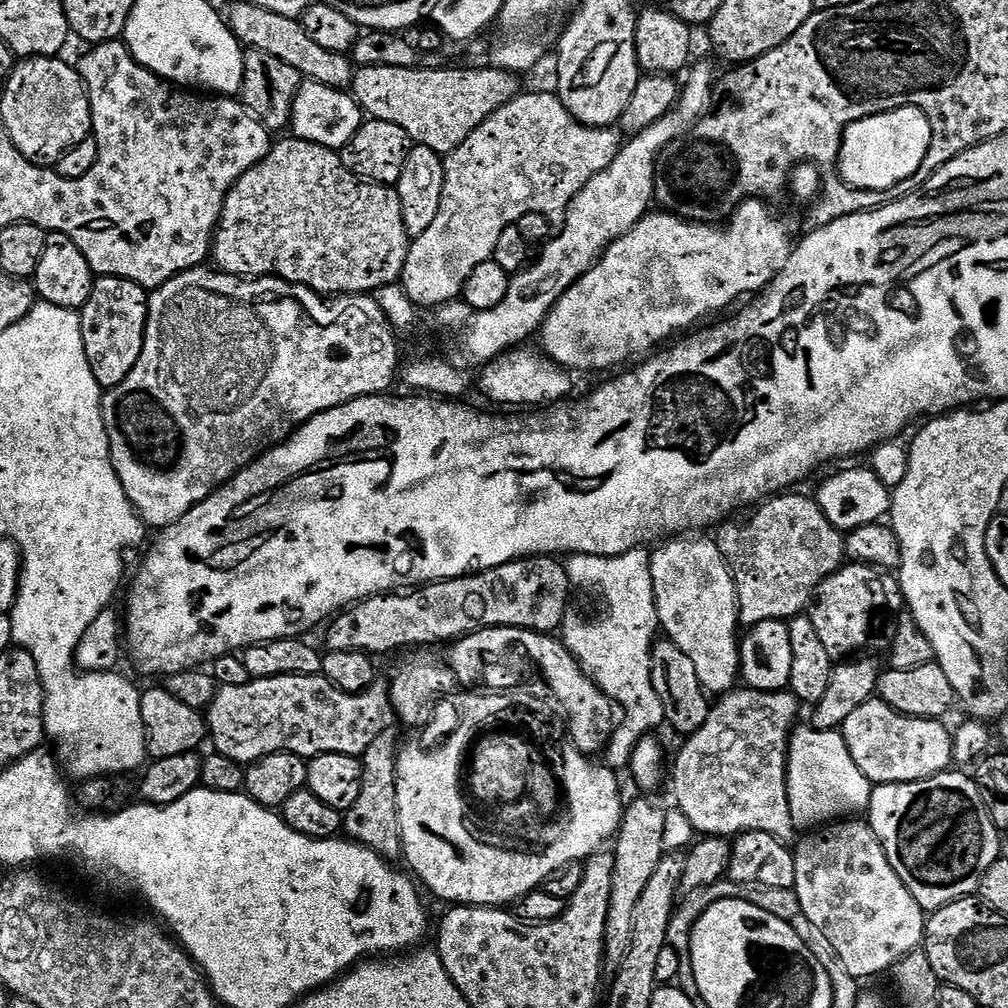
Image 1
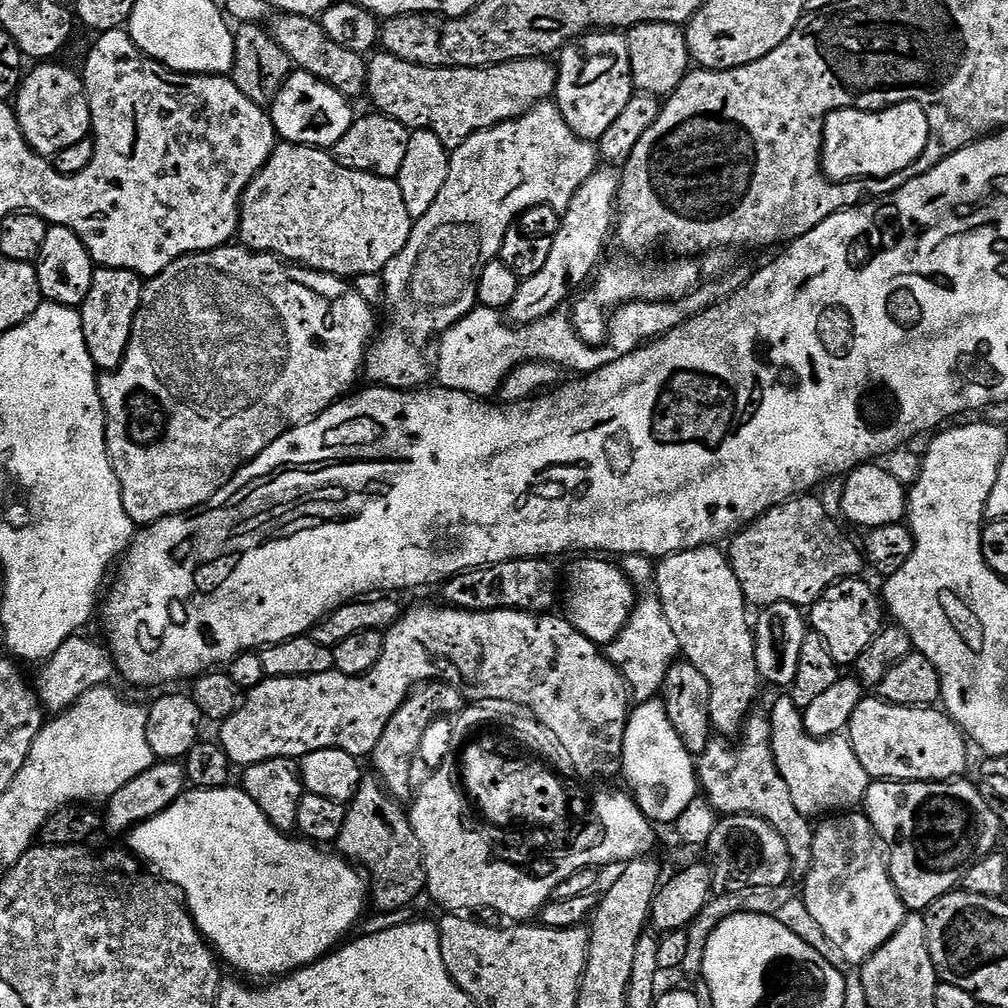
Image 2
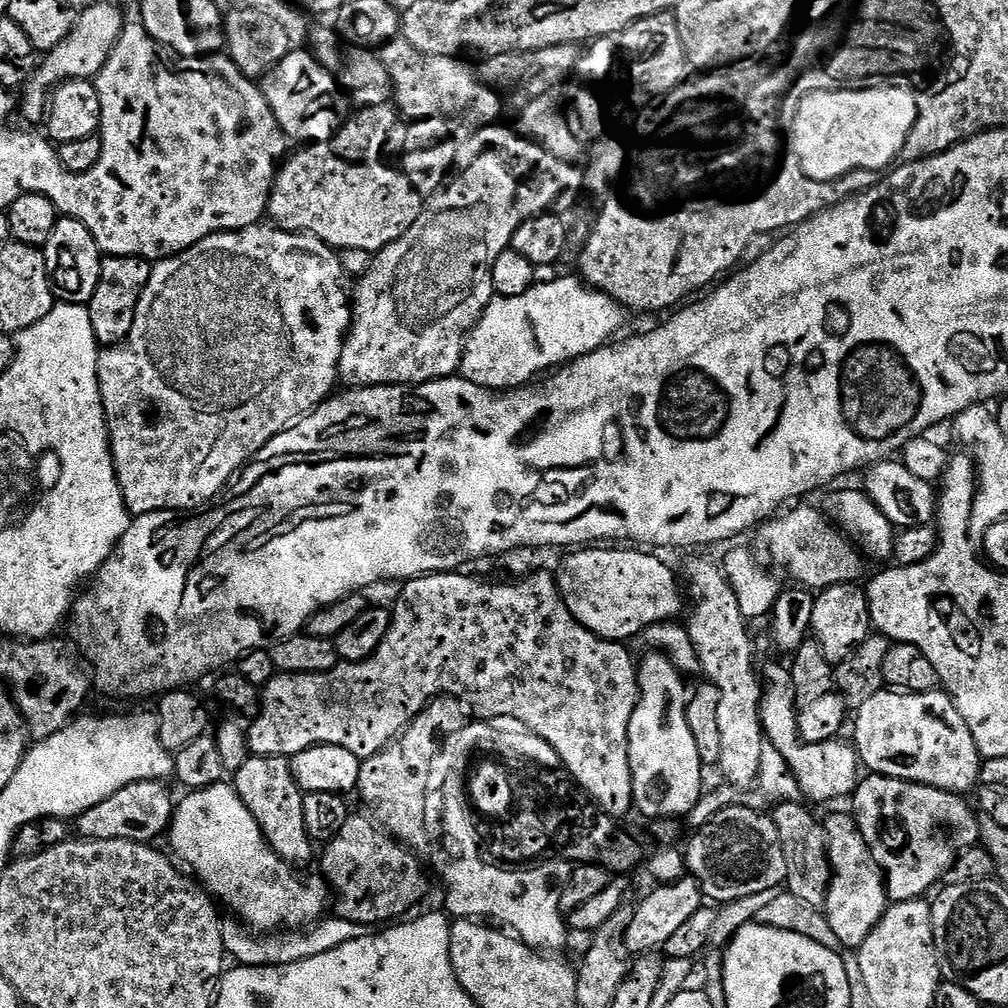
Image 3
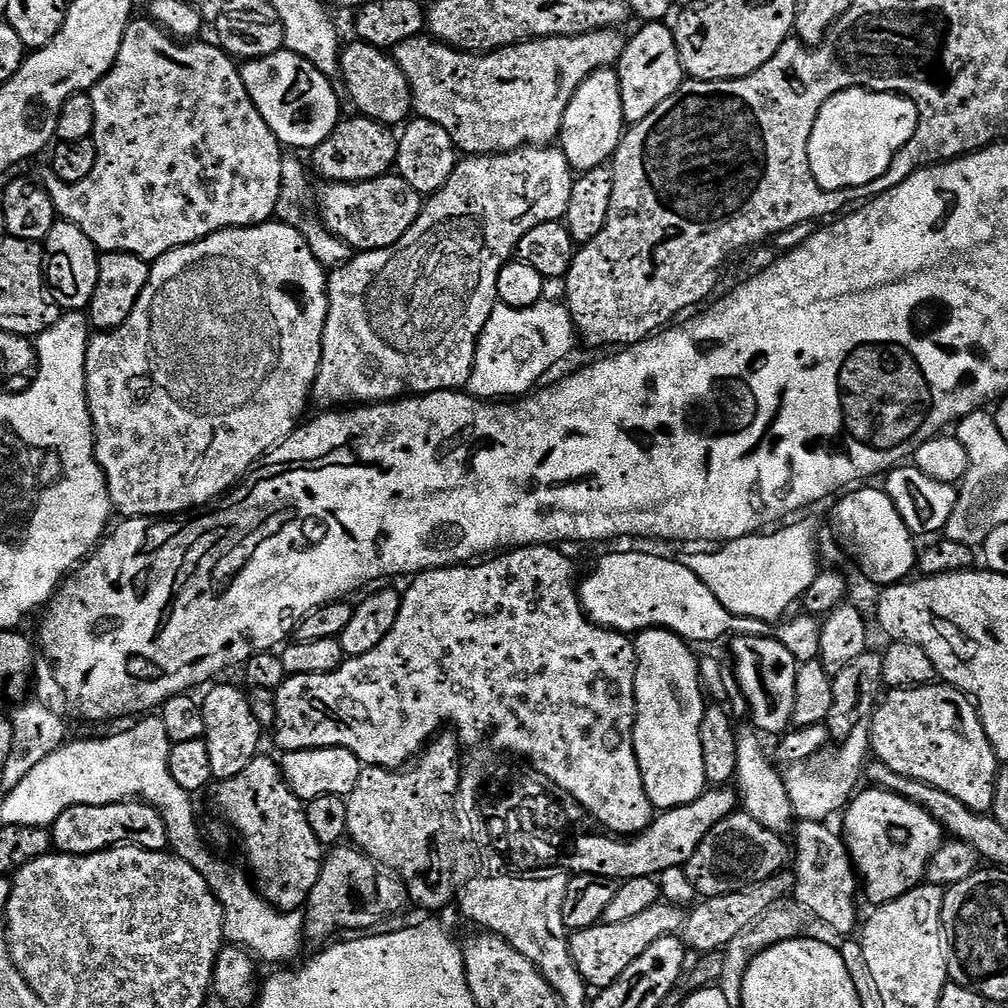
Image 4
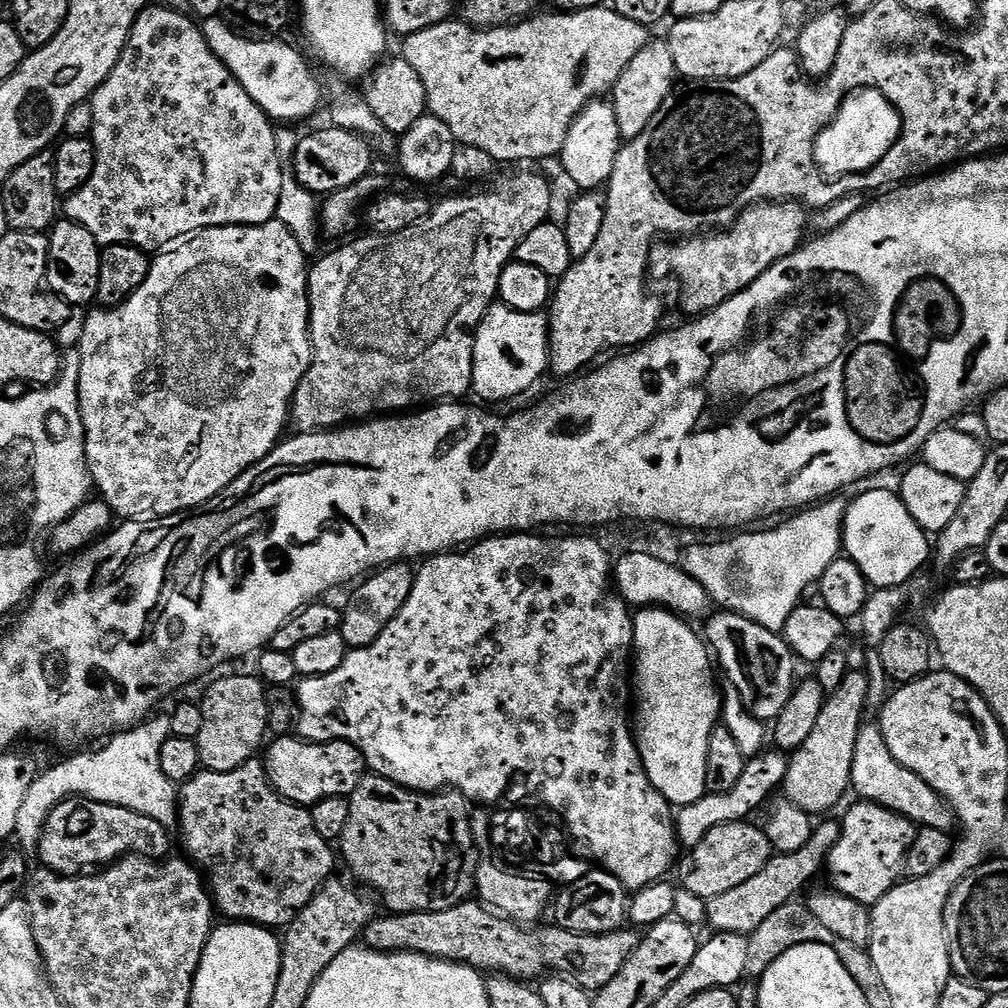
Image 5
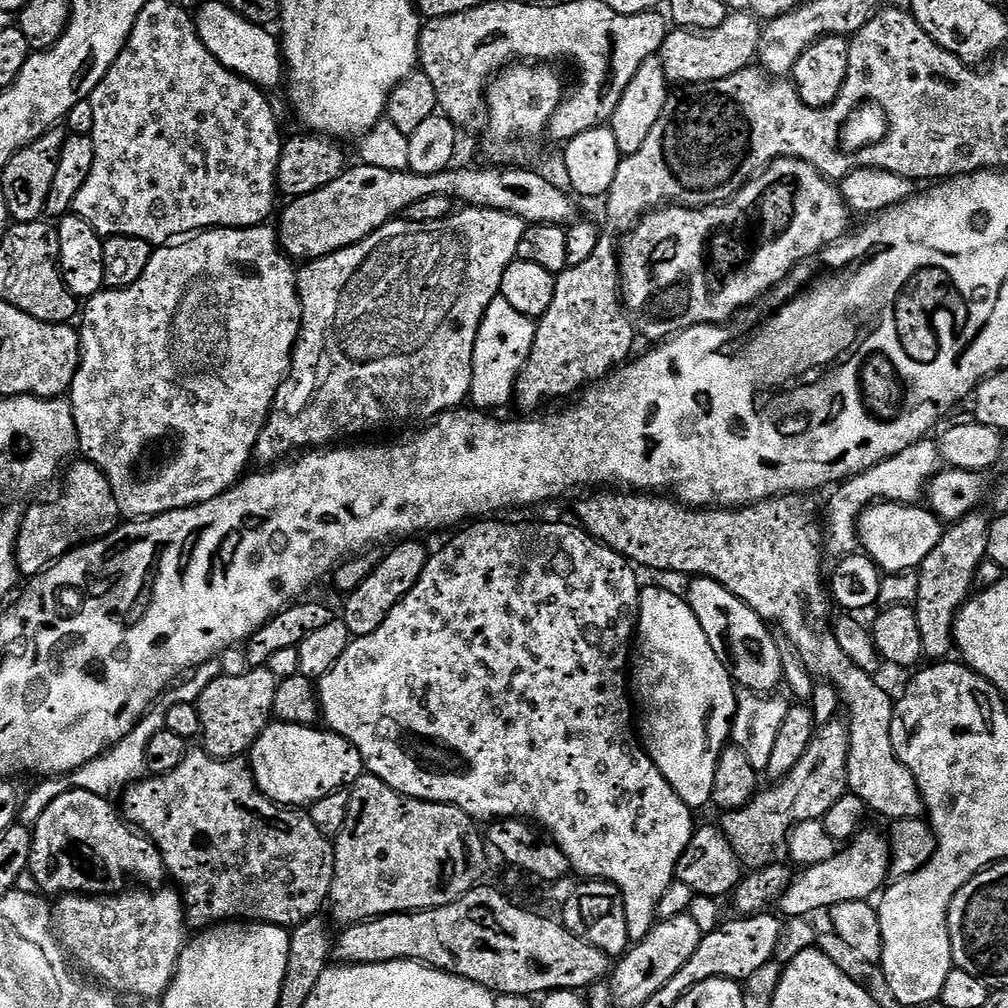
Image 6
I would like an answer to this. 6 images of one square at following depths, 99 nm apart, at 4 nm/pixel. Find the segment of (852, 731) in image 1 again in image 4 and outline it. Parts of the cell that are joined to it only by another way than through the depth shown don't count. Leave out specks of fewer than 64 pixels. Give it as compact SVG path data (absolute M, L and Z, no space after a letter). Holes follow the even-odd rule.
M943 682L922 684L919 688L898 688L880 700L871 720L871 751L879 763L890 766L890 770L906 778L914 778L938 790L946 790L946 794L954 794L954 798L958 798L958 802L966 802L970 810L991 813L998 761L995 750L990 746L990 738L986 738L980 713L967 694Z

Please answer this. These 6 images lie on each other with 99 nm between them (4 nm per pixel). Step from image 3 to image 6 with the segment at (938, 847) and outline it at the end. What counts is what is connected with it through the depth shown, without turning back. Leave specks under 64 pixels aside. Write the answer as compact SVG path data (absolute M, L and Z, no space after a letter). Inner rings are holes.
M860 830L844 849L837 851L826 862L805 867L801 876L796 874L791 877L788 888L778 901L778 907L781 908L779 911L785 917L808 918L812 916L811 912L820 912L823 908L824 911L830 910L851 900L871 901L885 887L889 879L890 849L887 839L881 833L879 836L876 832Z

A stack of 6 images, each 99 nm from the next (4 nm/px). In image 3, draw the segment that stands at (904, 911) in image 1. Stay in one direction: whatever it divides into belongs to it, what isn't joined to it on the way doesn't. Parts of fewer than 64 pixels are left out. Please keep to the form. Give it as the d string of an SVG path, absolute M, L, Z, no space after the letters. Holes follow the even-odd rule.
M851 811L832 812L823 817L822 823L828 838L828 860L832 863L832 878L826 893L829 929L834 930L843 947L856 950L866 938L870 938L870 932L878 926L888 909L890 901L884 874L872 857L866 838L862 838L862 830Z

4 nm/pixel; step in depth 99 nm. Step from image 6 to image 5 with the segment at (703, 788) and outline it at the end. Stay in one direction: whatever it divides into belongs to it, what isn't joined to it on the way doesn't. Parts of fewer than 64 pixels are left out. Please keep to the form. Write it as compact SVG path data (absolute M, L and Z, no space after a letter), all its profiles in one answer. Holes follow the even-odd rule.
M641 607L632 621L636 746L650 782L673 806L693 804L708 792L706 750L710 750L710 734L722 720L722 692L716 689L712 677L714 660L709 645L688 624L691 623L687 619L661 607Z

